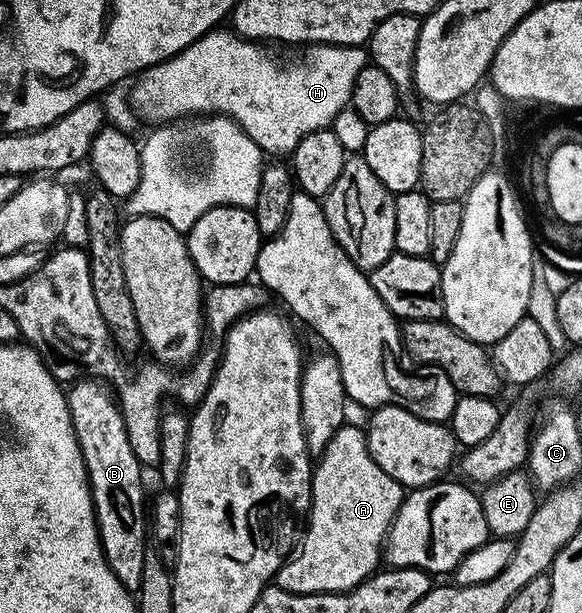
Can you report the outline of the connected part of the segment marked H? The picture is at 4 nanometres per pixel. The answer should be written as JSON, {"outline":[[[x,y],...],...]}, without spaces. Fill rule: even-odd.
{"outline":[[[212,28],[174,58],[141,72],[130,91],[130,105],[136,116],[152,122],[152,125],[173,122],[174,118],[186,113],[225,115],[235,120],[267,156],[286,157],[302,141],[302,137],[331,128],[334,117],[351,104],[354,82],[370,61],[364,47],[313,44],[305,50],[304,57],[294,61],[280,61],[259,47],[251,40],[241,39],[229,28]]]}

